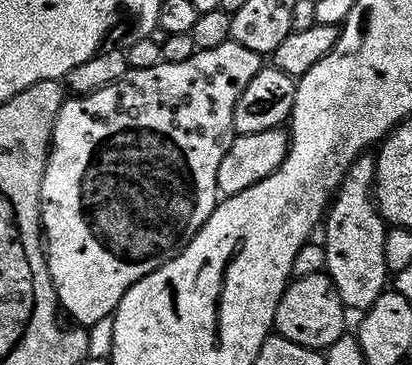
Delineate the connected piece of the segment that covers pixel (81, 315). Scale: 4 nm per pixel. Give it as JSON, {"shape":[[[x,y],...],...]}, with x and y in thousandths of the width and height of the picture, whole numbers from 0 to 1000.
{"shape":[[[549,110],[534,126],[515,126],[515,137],[481,132],[466,159],[447,159],[447,170],[386,170],[357,186],[316,186],[299,195],[267,230],[250,241],[231,241],[209,263],[172,260],[153,271],[146,301],[131,326],[131,353],[121,381],[121,422],[112,433],[112,474],[102,490],[102,600],[100,633],[107,638],[107,688],[112,726],[141,808],[141,827],[153,858],[160,855],[182,877],[182,890],[218,893],[238,888],[265,868],[296,811],[313,789],[350,762],[369,740],[403,723],[434,690],[442,671],[459,663],[495,619],[495,608],[515,586],[529,559],[534,529],[524,499],[524,466],[534,466],[534,444],[544,422],[553,422],[553,400],[563,400],[570,378],[563,301],[573,301],[573,268],[592,249],[592,236],[612,225],[621,192],[641,184],[638,145],[602,137],[602,126],[583,126],[570,110]]]}

